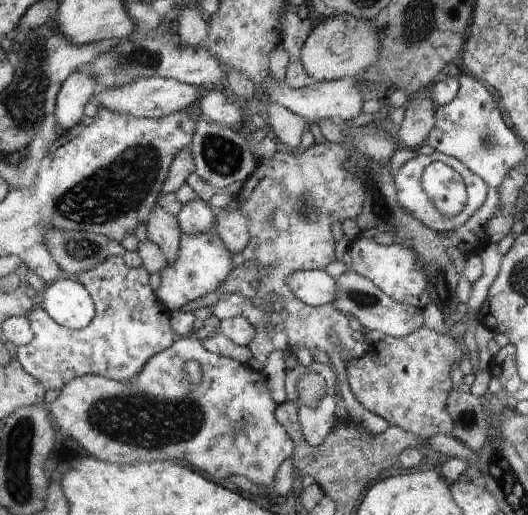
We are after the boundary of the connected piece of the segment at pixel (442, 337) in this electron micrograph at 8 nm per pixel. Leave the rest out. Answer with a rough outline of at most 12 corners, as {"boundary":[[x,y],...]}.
{"boundary":[[466,319],[344,360],[356,400],[422,440],[450,435]]}

